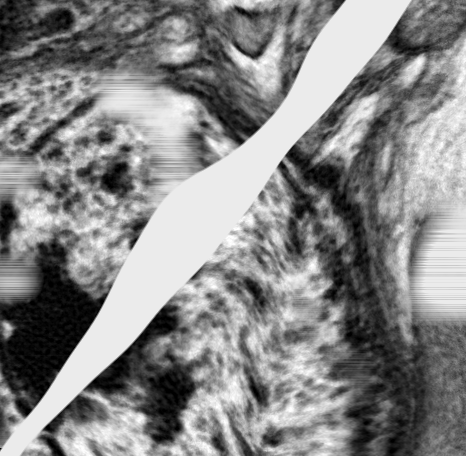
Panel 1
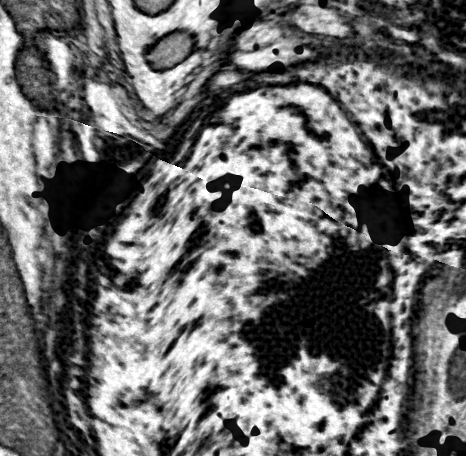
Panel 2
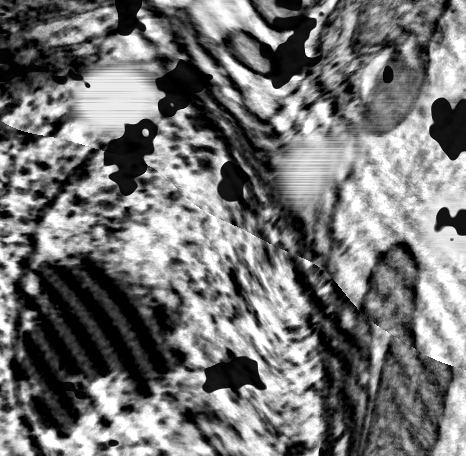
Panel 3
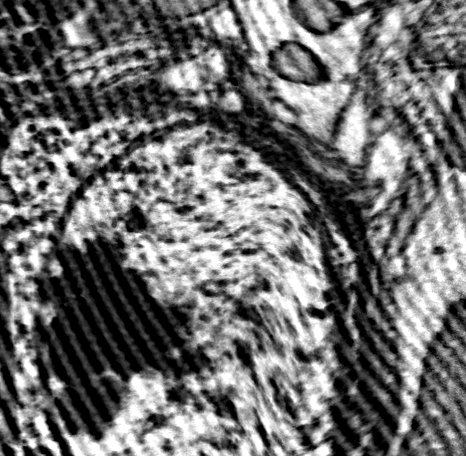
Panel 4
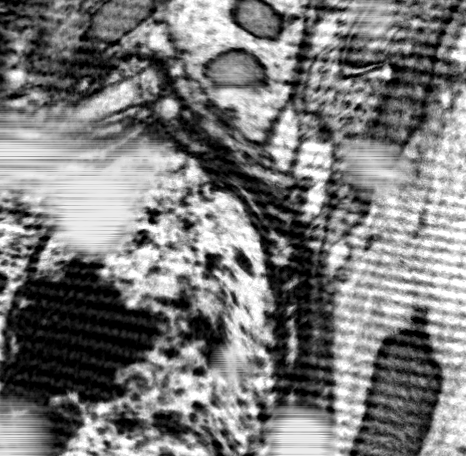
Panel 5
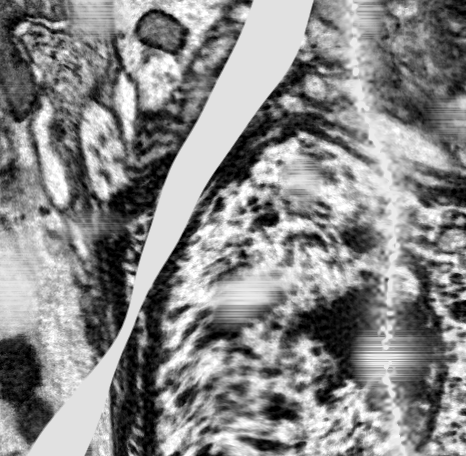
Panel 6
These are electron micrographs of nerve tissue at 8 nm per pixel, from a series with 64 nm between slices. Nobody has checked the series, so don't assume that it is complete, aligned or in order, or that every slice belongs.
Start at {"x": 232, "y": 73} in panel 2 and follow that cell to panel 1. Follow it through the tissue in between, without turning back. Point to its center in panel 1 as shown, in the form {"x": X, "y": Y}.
{"x": 209, "y": 74}

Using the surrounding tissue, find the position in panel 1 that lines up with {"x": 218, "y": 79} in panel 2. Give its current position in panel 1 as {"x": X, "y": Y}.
{"x": 203, "y": 71}

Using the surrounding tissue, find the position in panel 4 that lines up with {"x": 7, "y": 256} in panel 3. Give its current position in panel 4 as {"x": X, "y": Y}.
{"x": 32, "y": 235}

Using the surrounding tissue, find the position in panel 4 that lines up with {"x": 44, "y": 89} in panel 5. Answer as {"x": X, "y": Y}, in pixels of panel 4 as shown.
{"x": 86, "y": 56}

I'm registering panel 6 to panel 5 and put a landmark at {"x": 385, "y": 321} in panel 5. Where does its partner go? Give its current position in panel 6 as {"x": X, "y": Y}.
{"x": 33, "y": 308}

